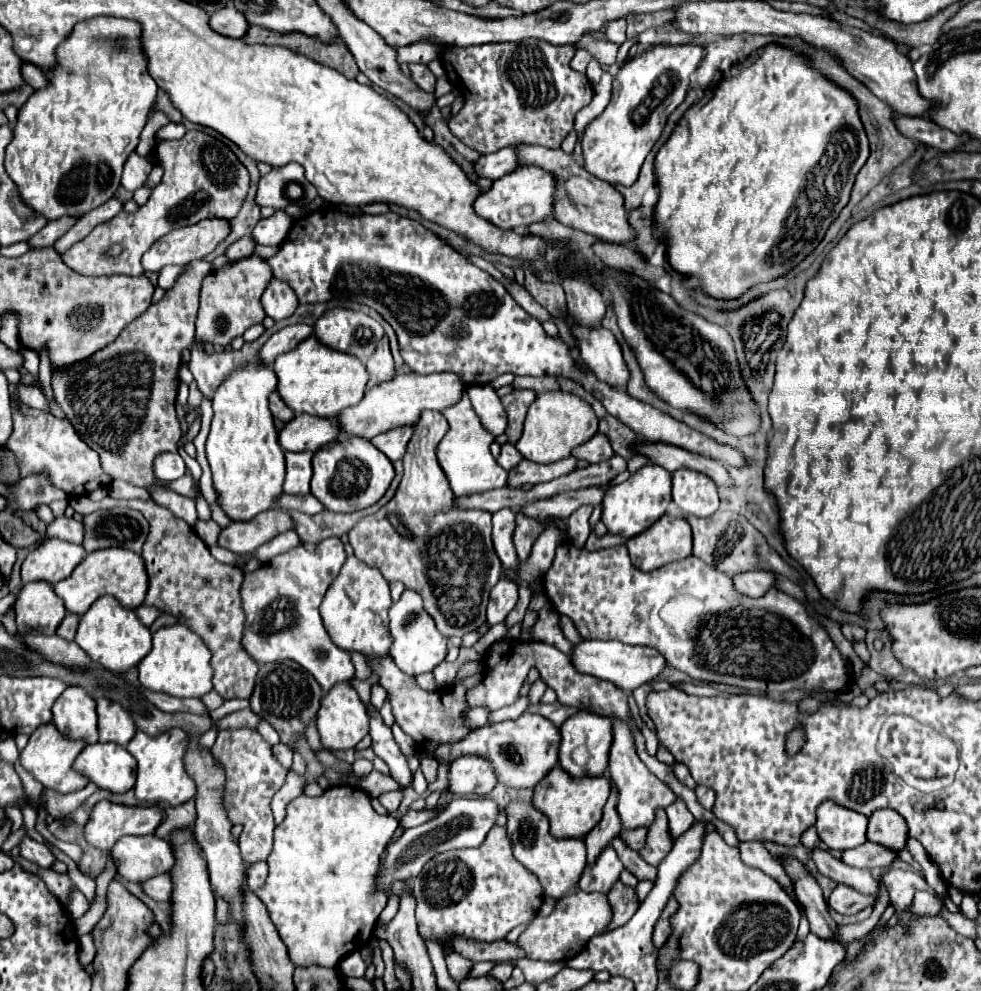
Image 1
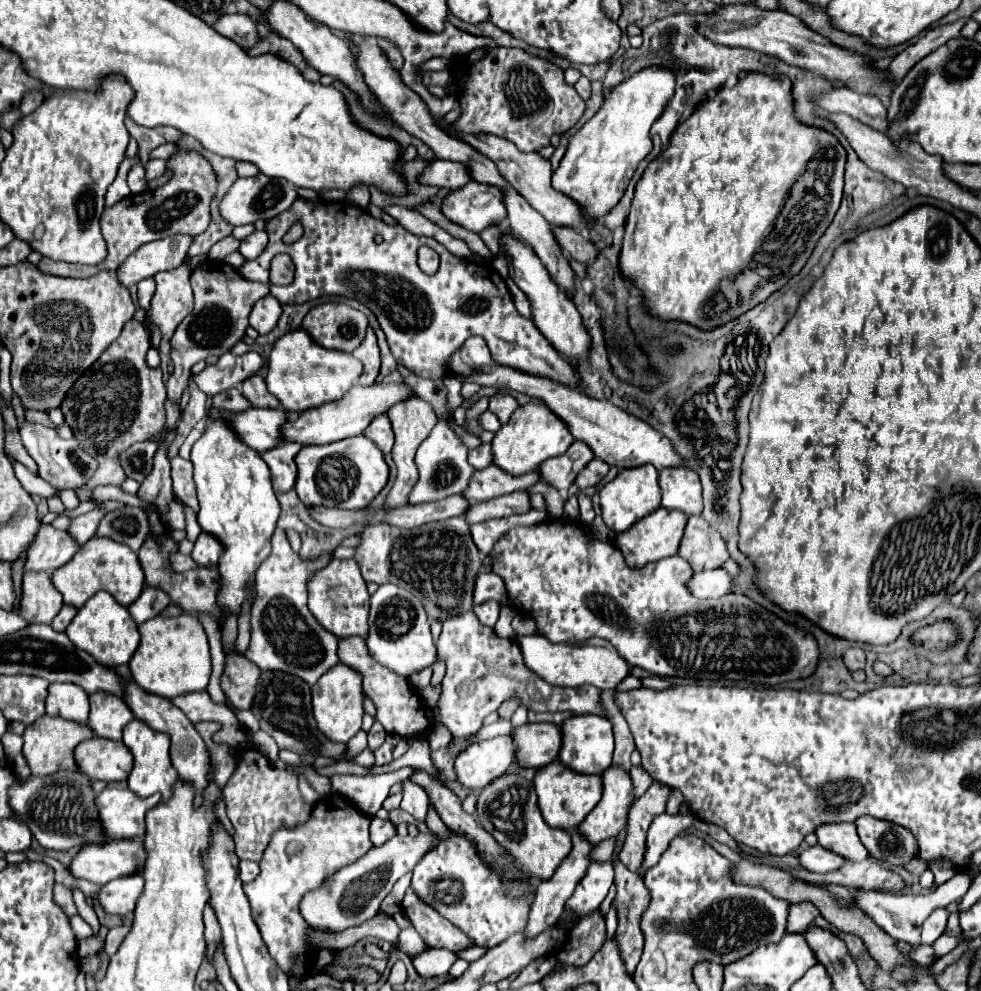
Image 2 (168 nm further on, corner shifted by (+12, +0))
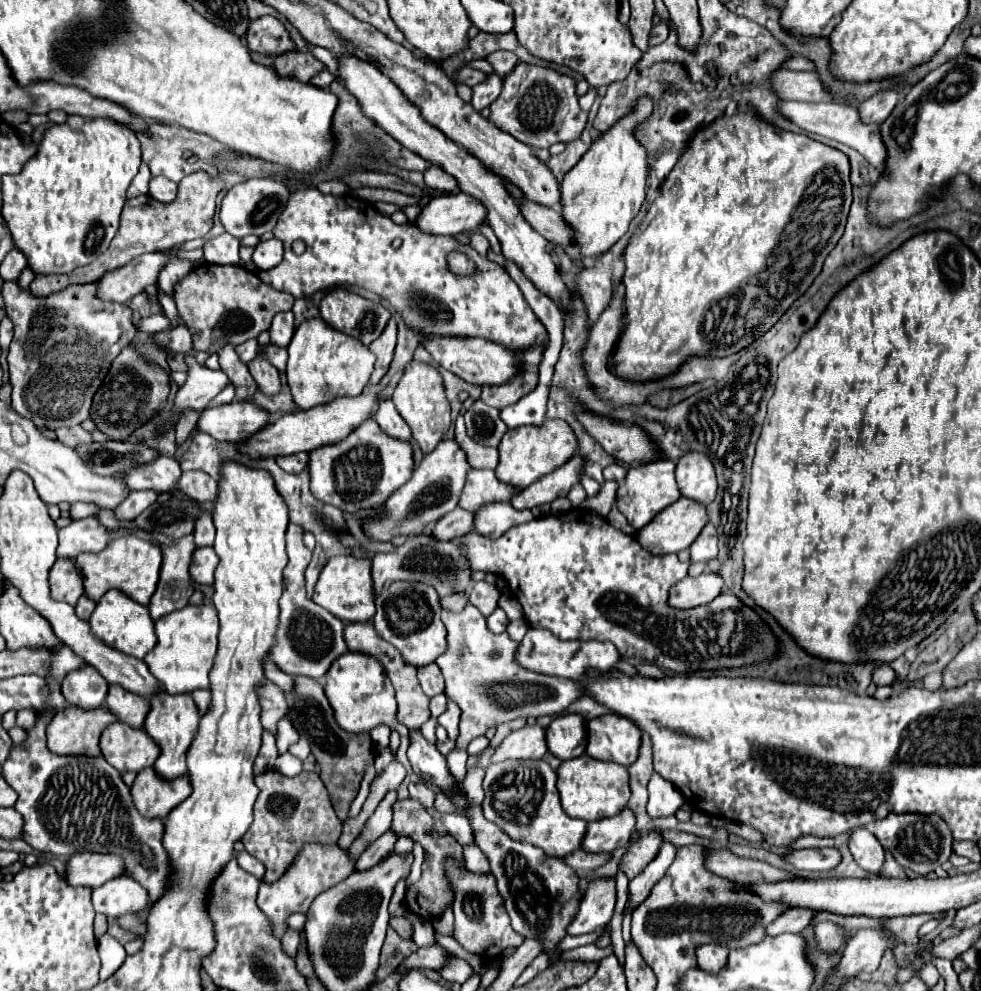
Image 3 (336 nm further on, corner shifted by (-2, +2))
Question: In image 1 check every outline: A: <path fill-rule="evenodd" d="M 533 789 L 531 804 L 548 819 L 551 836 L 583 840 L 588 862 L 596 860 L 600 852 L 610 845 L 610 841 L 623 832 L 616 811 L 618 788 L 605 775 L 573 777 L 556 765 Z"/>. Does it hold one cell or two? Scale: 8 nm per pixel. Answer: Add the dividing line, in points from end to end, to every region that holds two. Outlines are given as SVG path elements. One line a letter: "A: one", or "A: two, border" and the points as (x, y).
A: two, border (611, 782), (607, 800), (602, 809), (602, 815), (583, 839)

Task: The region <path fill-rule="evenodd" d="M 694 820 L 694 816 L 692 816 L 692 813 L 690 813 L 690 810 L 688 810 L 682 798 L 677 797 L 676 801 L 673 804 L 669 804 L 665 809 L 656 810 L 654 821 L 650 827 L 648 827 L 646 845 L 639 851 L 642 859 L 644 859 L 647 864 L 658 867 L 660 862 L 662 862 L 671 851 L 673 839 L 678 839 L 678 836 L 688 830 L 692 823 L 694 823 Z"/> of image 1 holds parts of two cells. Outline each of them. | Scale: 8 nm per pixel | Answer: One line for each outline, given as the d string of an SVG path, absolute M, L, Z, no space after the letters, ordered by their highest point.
M676 798L673 804L669 804L666 808L667 824L673 839L678 839L684 831L688 830L694 823L694 816L686 807L686 803L682 798Z
M665 809L656 810L654 821L648 827L646 845L639 851L647 864L658 867L660 862L668 856L673 845L673 838L667 824Z

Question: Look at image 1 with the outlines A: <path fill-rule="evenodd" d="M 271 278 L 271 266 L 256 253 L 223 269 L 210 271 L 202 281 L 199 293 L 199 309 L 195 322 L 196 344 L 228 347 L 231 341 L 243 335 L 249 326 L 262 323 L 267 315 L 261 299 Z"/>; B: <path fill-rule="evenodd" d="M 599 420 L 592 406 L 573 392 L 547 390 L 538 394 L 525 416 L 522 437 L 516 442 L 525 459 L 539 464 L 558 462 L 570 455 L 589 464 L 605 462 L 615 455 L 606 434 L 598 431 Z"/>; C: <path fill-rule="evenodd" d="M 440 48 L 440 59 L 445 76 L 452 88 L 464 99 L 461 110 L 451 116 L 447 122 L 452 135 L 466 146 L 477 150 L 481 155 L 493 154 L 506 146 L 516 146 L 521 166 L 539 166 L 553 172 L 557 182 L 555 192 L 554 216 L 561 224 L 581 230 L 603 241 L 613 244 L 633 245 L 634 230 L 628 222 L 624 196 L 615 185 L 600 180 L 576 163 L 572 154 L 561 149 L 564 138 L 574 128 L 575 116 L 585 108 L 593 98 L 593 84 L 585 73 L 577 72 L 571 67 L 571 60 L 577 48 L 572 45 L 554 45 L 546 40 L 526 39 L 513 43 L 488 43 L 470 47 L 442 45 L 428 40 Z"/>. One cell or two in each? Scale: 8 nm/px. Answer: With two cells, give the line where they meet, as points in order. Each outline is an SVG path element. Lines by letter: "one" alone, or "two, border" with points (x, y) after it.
A: one
B: two, border (598, 432), (578, 445), (571, 454)
C: two, border (516, 146), (524, 143), (560, 149)

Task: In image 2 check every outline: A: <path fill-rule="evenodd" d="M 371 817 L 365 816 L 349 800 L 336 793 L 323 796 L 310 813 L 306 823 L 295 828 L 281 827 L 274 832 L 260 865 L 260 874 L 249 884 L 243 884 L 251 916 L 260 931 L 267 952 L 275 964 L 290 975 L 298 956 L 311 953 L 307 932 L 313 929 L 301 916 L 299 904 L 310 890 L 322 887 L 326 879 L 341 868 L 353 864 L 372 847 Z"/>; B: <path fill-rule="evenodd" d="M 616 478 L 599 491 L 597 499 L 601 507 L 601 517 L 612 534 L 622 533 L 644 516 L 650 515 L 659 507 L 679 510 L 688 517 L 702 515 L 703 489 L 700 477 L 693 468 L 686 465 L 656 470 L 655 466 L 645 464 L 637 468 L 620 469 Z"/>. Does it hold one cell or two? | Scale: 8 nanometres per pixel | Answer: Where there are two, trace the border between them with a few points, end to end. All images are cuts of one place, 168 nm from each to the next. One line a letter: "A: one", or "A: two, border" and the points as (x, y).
A: one
B: two, border (659, 471), (658, 485), (661, 506)

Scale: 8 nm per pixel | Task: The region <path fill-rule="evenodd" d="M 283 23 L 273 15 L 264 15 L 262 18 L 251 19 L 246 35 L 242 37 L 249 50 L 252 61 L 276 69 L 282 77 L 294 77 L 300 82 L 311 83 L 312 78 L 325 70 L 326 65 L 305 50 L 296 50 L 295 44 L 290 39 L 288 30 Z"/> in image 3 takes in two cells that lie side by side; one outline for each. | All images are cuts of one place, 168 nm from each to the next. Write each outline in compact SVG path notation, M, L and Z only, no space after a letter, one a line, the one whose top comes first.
M273 15L251 19L246 35L242 37L249 50L262 55L280 56L295 49L288 30L283 23Z
M291 50L280 56L262 55L251 51L252 61L276 69L282 77L294 77L300 82L311 83L312 78L325 70L326 65L305 50Z

